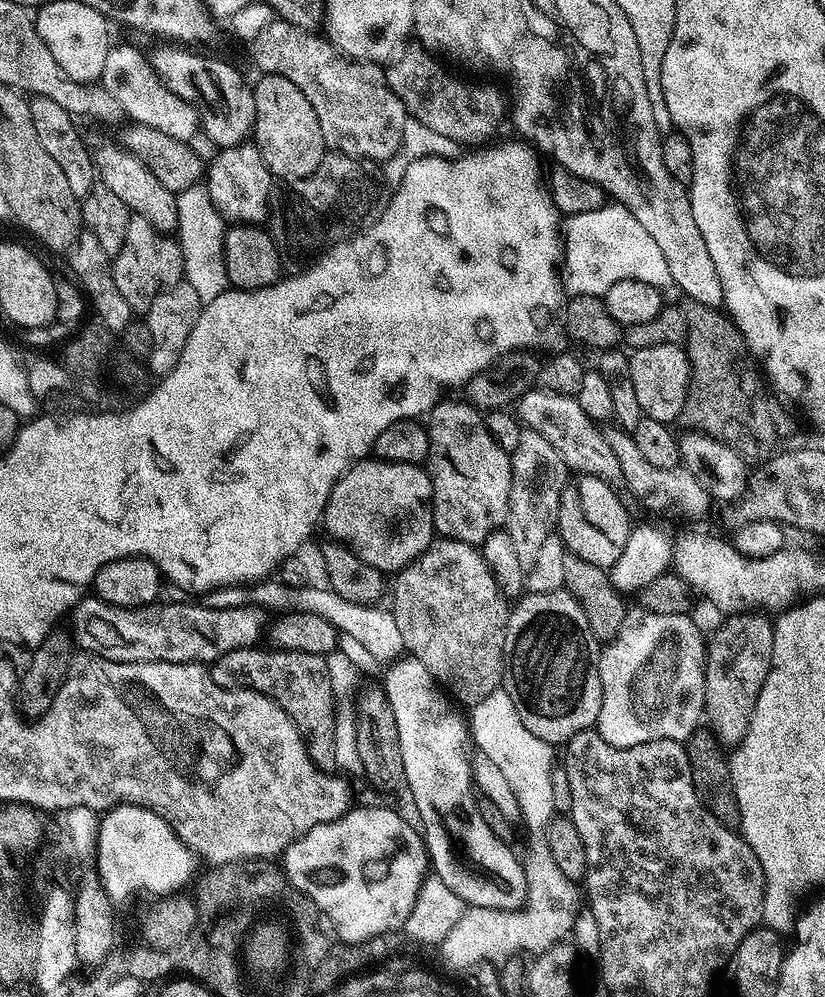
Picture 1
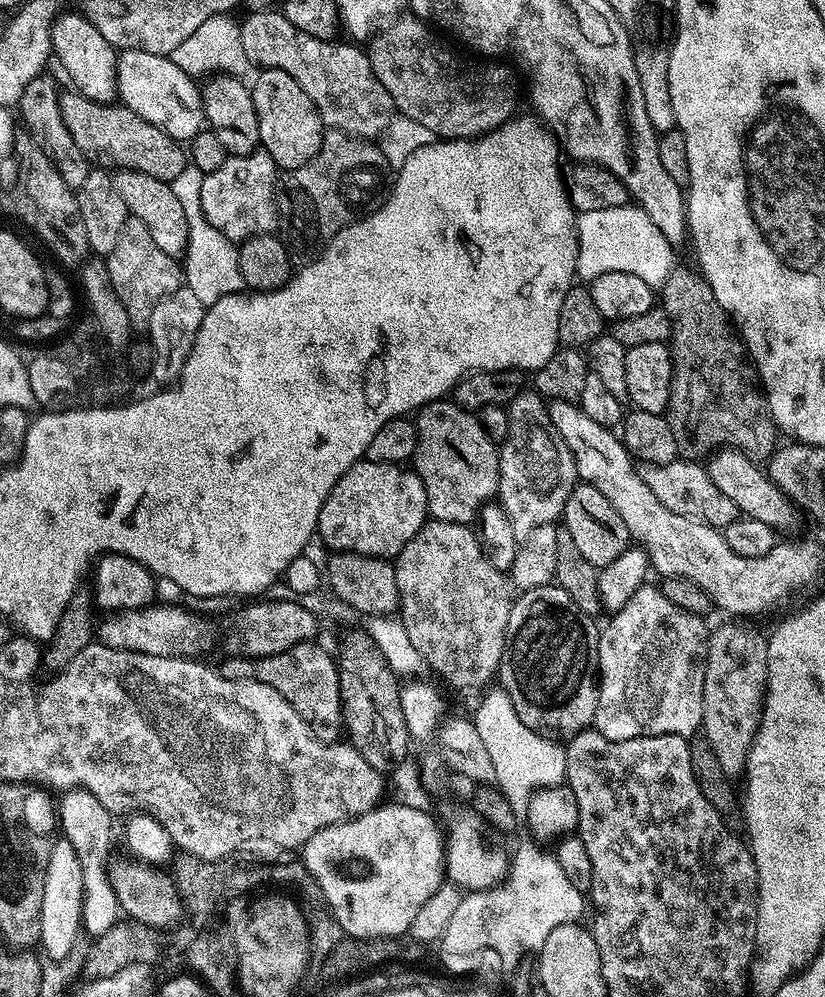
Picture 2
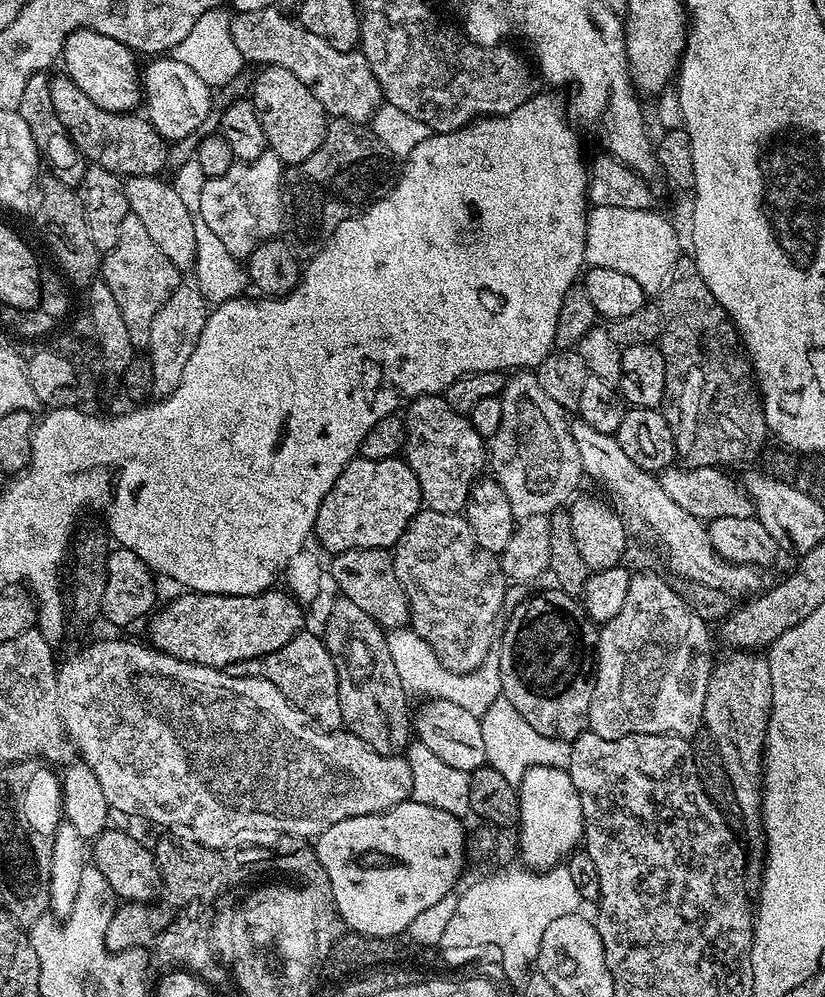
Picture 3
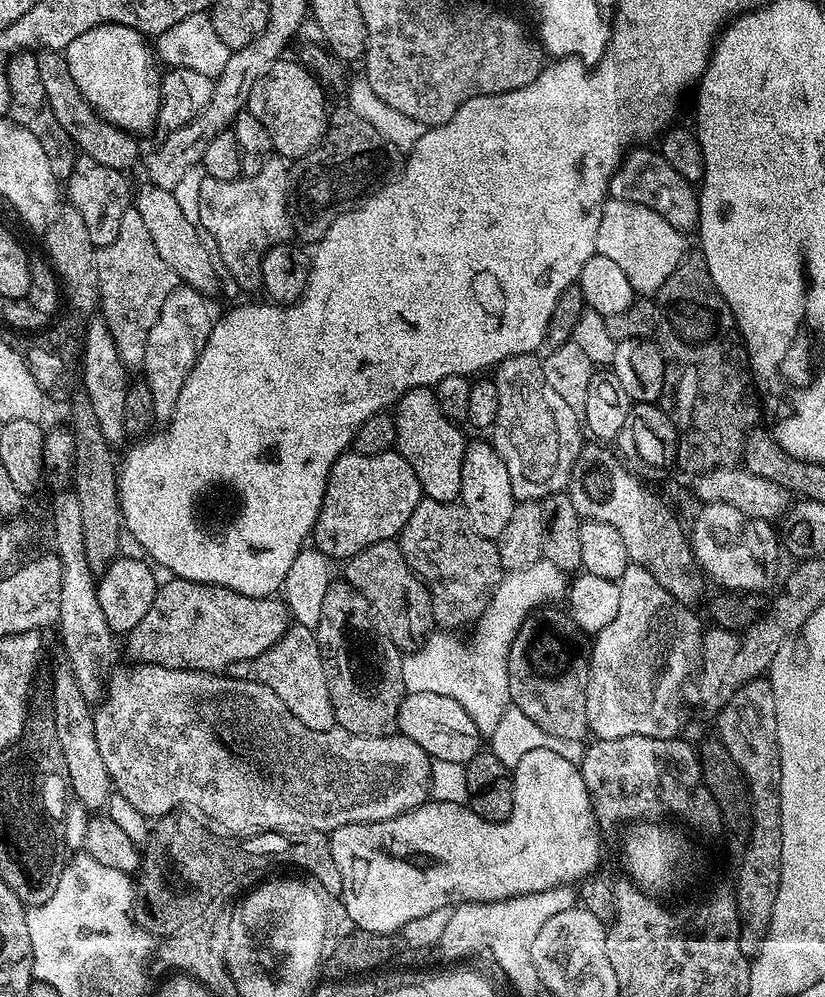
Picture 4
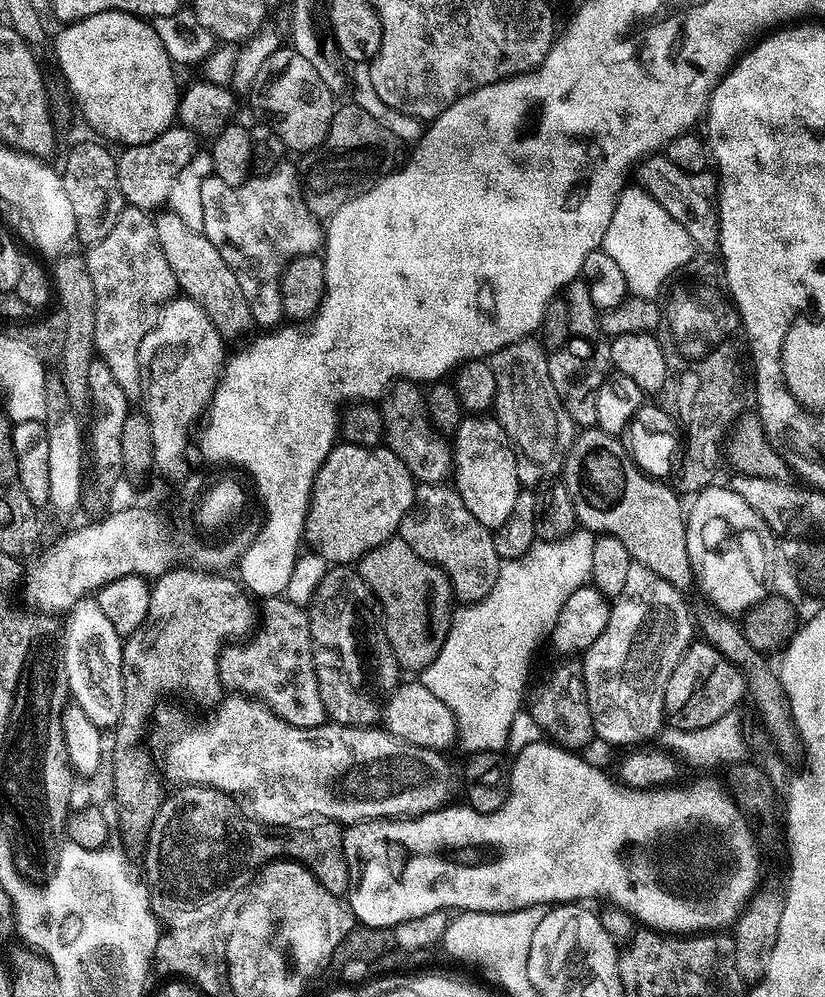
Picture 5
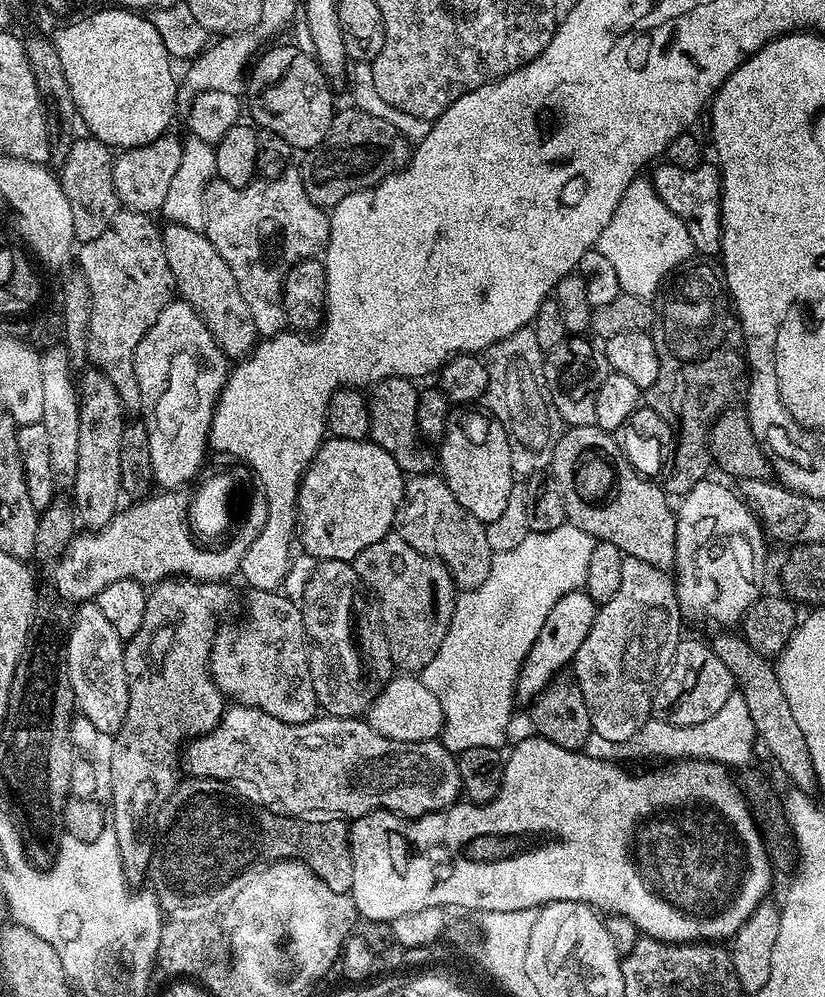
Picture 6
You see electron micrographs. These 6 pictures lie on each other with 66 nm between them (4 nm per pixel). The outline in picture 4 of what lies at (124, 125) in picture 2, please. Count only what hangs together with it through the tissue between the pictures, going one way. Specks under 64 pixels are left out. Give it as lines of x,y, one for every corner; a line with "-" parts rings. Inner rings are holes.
44,50
36,56
38,75
42,78
42,86
46,89
46,102
50,102
50,110
54,110
54,118
58,118
58,126
76,145
83,155
102,162
102,166
129,170
137,167
141,159
140,144
131,132
124,132
118,126
106,122
86,102
86,98
78,90
74,78
70,74
70,66
63,54
56,50

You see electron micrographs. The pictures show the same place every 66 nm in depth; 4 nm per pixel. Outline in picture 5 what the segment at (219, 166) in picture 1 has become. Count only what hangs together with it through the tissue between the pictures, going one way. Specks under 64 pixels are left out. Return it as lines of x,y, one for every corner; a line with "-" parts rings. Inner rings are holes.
281,166
265,176
253,175
238,186
230,186
217,176
208,176
206,182
202,182
202,226
204,236
212,243
214,250
218,250
226,266
234,270
234,278
238,278
238,286
242,286
242,298
246,298
253,321
257,325
279,325
284,316
278,279
281,268
293,256
313,255
322,244
321,223
312,216
301,199
297,173

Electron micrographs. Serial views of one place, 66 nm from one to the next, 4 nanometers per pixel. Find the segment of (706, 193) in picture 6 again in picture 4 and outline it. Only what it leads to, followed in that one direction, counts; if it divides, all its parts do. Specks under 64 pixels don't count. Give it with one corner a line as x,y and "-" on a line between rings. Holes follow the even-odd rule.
640,150
629,151
614,170
614,174
608,183
608,196
613,200
625,200
631,204
646,206
650,210
654,210
662,218
666,218
666,222
670,222
670,226
680,229
685,234
691,233
691,228
693,231
700,223
700,198
693,181
682,178
678,174
678,170
674,170
674,166
670,166
670,162
666,162
666,158
660,156
659,151
636,151

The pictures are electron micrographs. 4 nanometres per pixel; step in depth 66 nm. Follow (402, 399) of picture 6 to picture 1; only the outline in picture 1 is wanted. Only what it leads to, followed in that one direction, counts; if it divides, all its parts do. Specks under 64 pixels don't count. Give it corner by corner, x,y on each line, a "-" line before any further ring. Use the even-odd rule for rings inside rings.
441,399
426,416
429,442
426,471
432,483
432,527
441,537
480,546
489,533
507,521
512,457
494,442
494,438
490,438
490,430
486,430
479,408
463,399
448,399

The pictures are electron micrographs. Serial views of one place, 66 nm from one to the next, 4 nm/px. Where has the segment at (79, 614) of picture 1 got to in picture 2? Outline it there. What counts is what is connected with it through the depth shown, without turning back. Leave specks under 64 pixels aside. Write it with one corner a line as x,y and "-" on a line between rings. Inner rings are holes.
153,603
147,608
130,610
129,612
118,612
105,615
104,621
98,624
99,643
117,648
118,650
130,650
138,654
150,654
151,656
182,656
185,658
196,658
199,652
208,652
216,644
216,628
207,615
199,611
191,612
188,608
179,608
176,604

